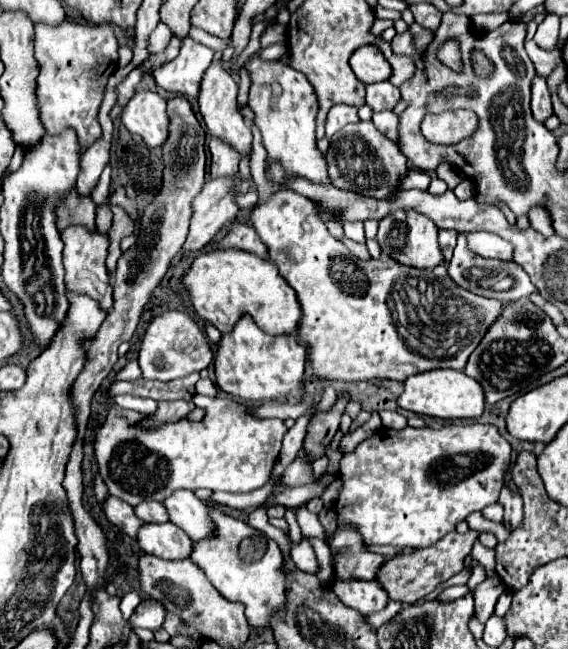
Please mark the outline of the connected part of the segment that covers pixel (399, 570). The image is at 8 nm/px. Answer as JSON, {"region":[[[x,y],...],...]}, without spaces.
{"region":[[[452,531],[452,533],[444,535],[440,541],[432,543],[430,547],[402,551],[400,555],[388,557],[382,563],[382,567],[376,573],[376,581],[388,593],[390,599],[402,601],[402,603],[414,603],[414,601],[426,597],[428,593],[432,593],[440,583],[448,581],[452,575],[456,575],[458,571],[464,569],[464,559],[466,559],[466,555],[470,555],[472,543],[476,539],[478,539],[476,531],[468,531],[464,535]]]}

